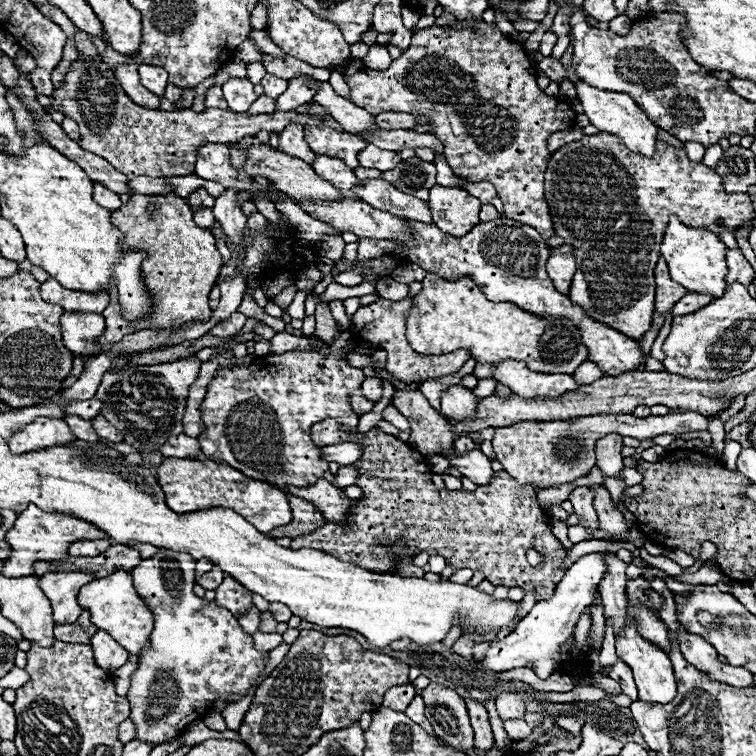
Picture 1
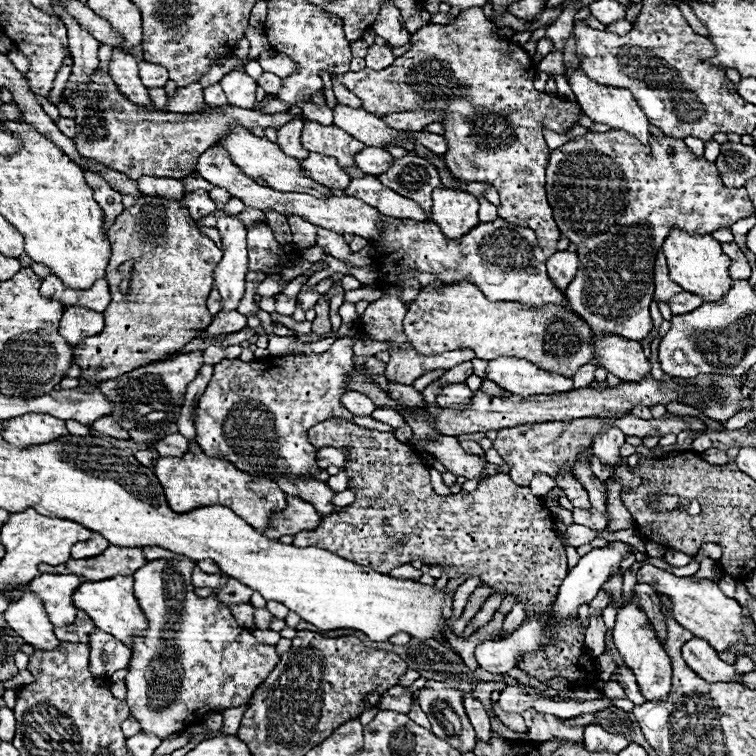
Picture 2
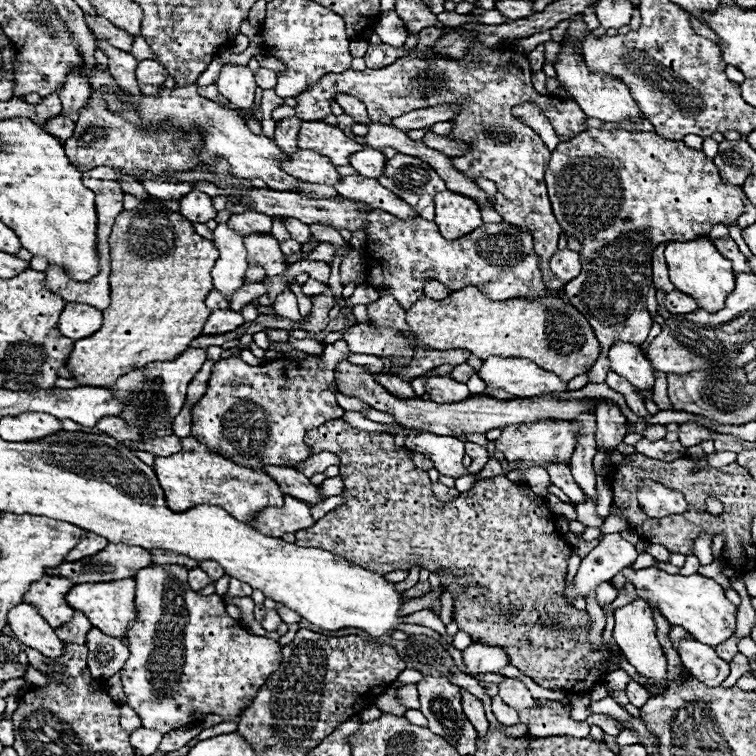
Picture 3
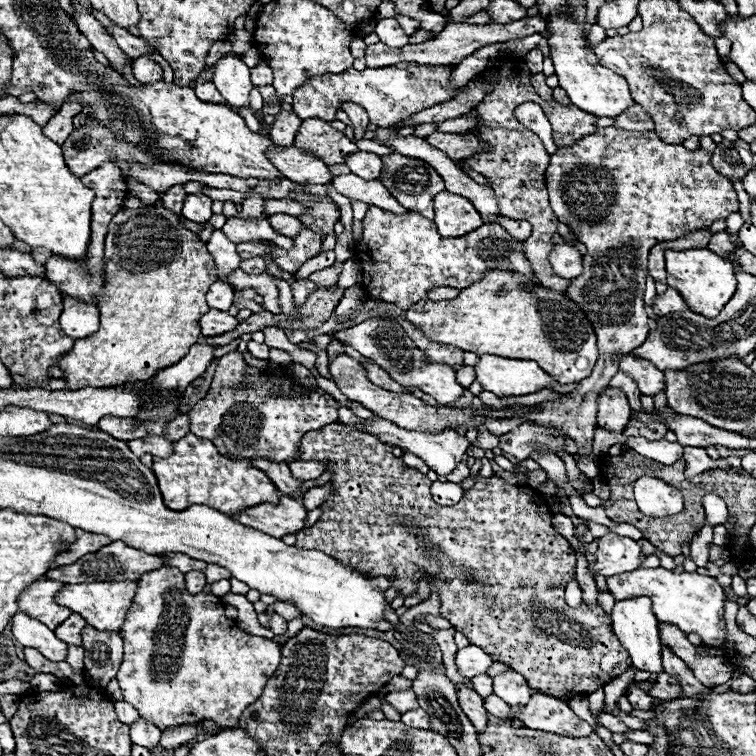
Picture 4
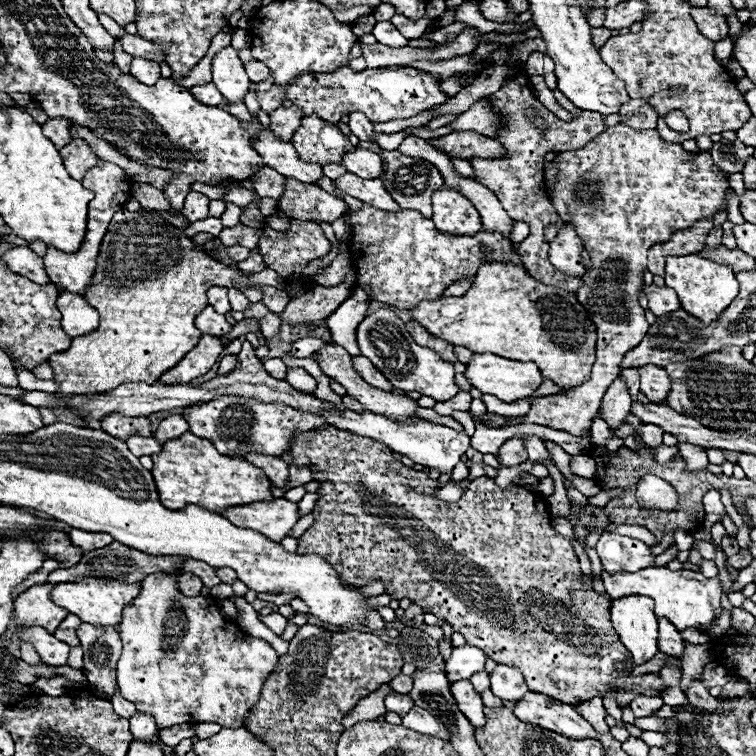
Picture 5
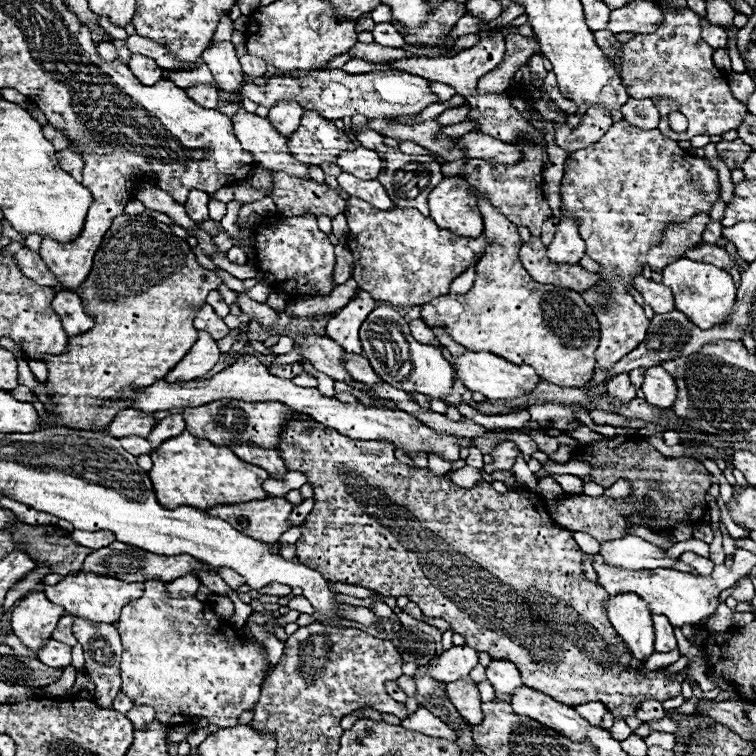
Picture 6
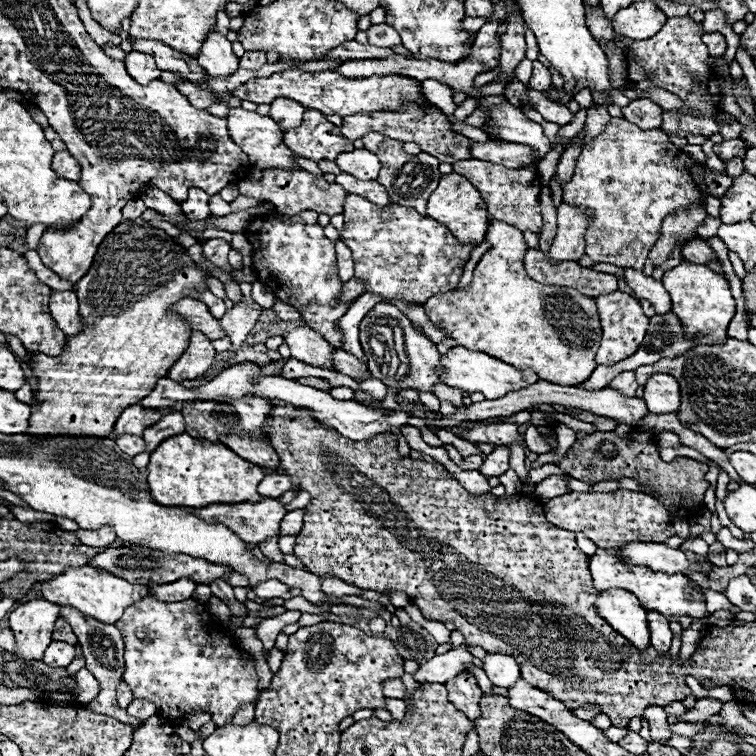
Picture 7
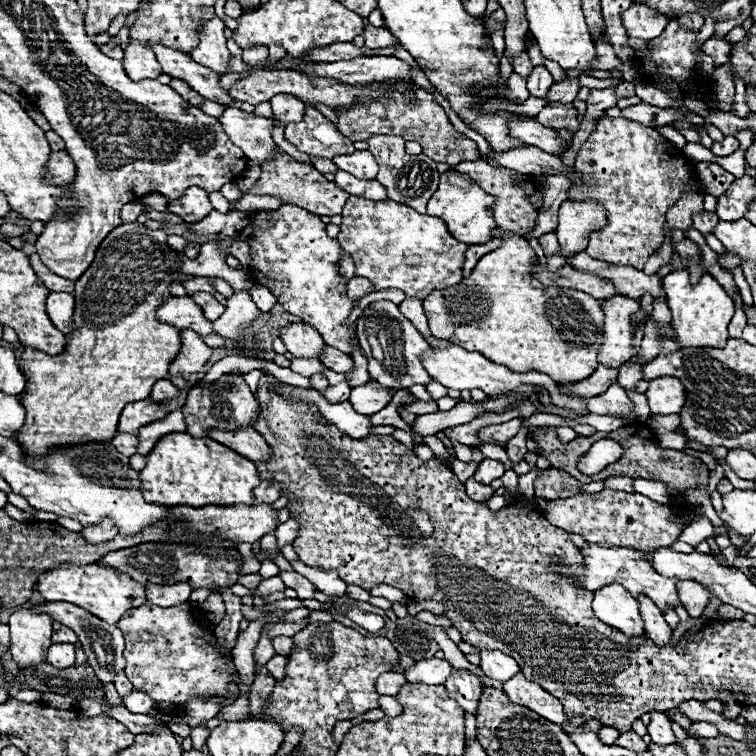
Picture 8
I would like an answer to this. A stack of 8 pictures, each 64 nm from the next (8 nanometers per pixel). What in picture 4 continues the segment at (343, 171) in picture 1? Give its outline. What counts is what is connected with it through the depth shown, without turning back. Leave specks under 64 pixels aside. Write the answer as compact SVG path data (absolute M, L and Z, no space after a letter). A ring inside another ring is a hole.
M272 144L266 150L266 158L292 182L298 184L328 184L332 174L318 158L296 150L296 146L276 146Z

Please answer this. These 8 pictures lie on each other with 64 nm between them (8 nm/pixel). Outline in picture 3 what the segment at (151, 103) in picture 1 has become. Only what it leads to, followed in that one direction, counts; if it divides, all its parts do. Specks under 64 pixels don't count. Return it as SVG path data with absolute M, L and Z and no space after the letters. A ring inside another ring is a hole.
M94 38L94 44L108 56L108 70L110 70L110 74L114 74L120 88L132 96L140 96L142 92L138 90L138 82L136 82L136 74L134 74L136 58L132 54L124 54L124 50L116 50L112 44L108 44L106 40L100 40L100 38Z

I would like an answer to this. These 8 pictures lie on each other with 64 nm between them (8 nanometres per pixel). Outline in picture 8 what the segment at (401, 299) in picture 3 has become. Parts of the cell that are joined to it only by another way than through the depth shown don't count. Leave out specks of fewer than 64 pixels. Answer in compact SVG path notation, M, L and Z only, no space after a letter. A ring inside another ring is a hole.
M360 196L348 198L342 218L344 220L340 226L342 230L338 234L338 242L344 248L344 252L352 256L352 260L356 262L356 274L362 278L368 278L376 286L376 290L398 288L408 298L424 300L432 290L456 286L462 280L462 262L464 262L464 252L468 250L468 246L452 238L440 218L418 214L416 210L402 206L398 202L392 202L392 200L372 202Z

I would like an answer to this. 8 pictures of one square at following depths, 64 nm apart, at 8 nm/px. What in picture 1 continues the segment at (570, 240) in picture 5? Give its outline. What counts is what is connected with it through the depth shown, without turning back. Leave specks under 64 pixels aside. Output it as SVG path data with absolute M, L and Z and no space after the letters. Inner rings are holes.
M550 254L546 266L548 266L548 276L554 280L556 290L562 294L568 294L572 276L576 272L574 254Z

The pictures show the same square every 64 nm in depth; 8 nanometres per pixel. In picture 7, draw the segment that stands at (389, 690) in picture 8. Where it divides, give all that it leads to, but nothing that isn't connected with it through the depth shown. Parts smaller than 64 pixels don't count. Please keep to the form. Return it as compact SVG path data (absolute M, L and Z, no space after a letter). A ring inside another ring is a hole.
M399 678L388 679L383 682L383 693L387 698L402 699L406 692L404 684Z

